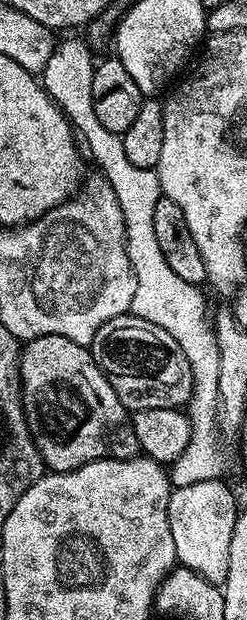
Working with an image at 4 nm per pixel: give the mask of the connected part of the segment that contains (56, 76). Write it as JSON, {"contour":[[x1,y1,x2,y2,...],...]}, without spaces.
{"contour":[[85,38,66,39,57,44,48,57,48,65,40,73,40,82,50,98,59,104,70,120,75,132,90,146,90,155,103,167,104,177,112,185,116,197,120,201,120,207,124,213,126,225,126,248,128,249,128,261,134,270,136,277,136,293,132,293,132,305,129,314,136,317,144,317,144,321,152,321,152,325,160,325,160,329,165,329,167,333,172,333,176,337,176,345,184,349,184,357,188,357,188,365,192,369,194,378,194,393,190,396,188,404,188,414,190,417,190,436,188,437,188,449,176,457,176,461,169,468,171,484,174,487,184,485,196,485,196,481,212,481,222,479,226,471,226,455,222,452,223,436,220,434,218,425,218,386,220,385,220,349,216,345,216,337,211,320,206,320,206,299,202,296,201,286,184,281,184,277,179,277,168,265,168,260,164,258,164,253,160,249,160,244,156,242,156,229,152,226,152,213,156,213,156,201,160,201,164,196,162,186,158,180,157,170,132,165,128,161,128,153,124,153,124,145,119,132,106,129,100,117,96,115,96,105,92,101,92,77,96,66,96,58,90,52,91,44]]}

